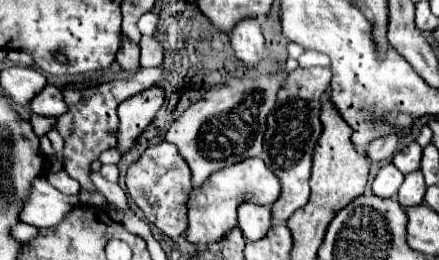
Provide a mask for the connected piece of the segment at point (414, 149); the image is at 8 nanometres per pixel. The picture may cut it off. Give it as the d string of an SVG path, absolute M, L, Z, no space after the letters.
M414 141L414 143L410 143L408 147L404 147L400 153L396 153L392 163L394 163L404 175L408 175L408 173L420 169L420 157L422 157L422 147Z

